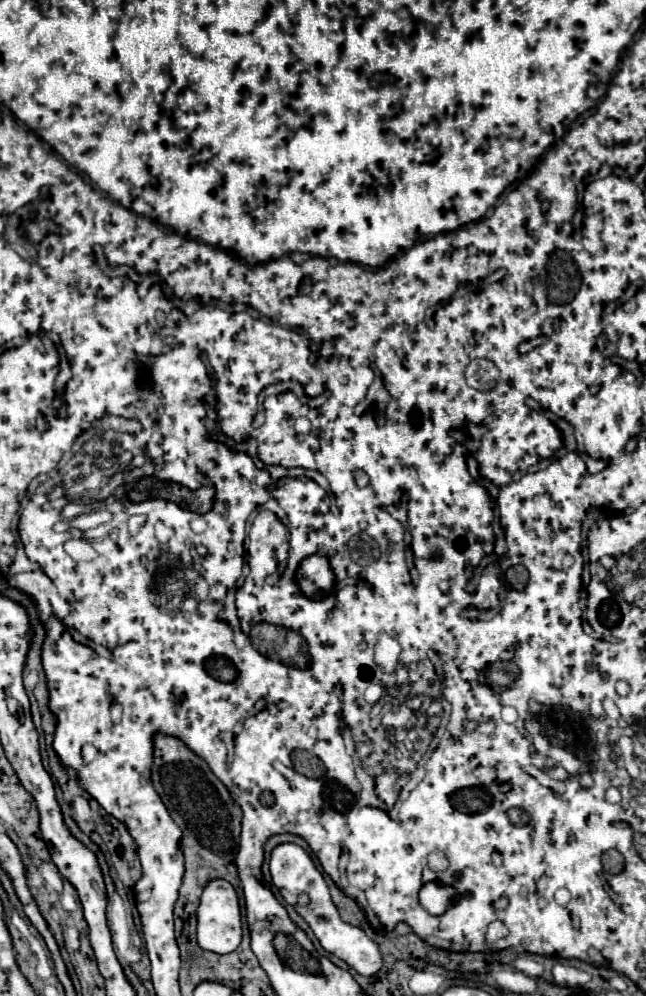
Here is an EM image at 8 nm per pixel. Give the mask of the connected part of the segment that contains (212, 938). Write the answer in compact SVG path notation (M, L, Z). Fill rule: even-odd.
M212 880L202 894L197 913L197 940L204 950L212 950L216 954L234 952L242 940L242 920L239 899L234 887L226 880Z

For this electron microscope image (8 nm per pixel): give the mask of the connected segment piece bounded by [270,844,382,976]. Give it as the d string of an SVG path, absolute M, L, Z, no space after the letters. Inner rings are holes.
M296 844L276 846L274 852L272 852L272 858L270 858L270 874L272 874L274 886L280 890L282 898L290 906L294 906L294 910L308 922L308 926L312 928L314 936L318 938L318 942L322 944L322 948L326 952L338 956L340 960L344 960L350 968L354 968L362 976L374 976L382 968L382 956L380 956L378 944L372 942L360 928L356 928L352 924L346 924L338 916L338 910L336 910L334 902L330 900L328 884L326 884L324 876L320 874L320 870L314 866L308 852L304 852ZM300 894L306 894L310 898L310 902L306 906L298 904Z

